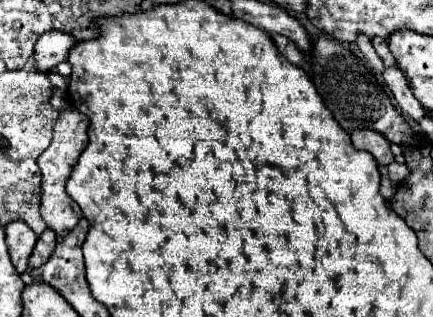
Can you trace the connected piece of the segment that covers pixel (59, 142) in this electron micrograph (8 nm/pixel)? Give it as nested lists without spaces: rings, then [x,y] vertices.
[[[64,107],[58,115],[58,121],[54,125],[54,139],[50,143],[50,147],[38,157],[38,167],[42,171],[42,201],[40,201],[40,209],[42,209],[42,219],[46,221],[46,225],[56,233],[56,235],[66,235],[70,233],[76,223],[80,221],[82,213],[80,207],[68,197],[68,193],[64,191],[66,179],[70,175],[72,165],[76,163],[78,155],[84,151],[86,143],[88,143],[88,129],[90,121],[86,115],[82,115],[78,109],[74,107]]]

